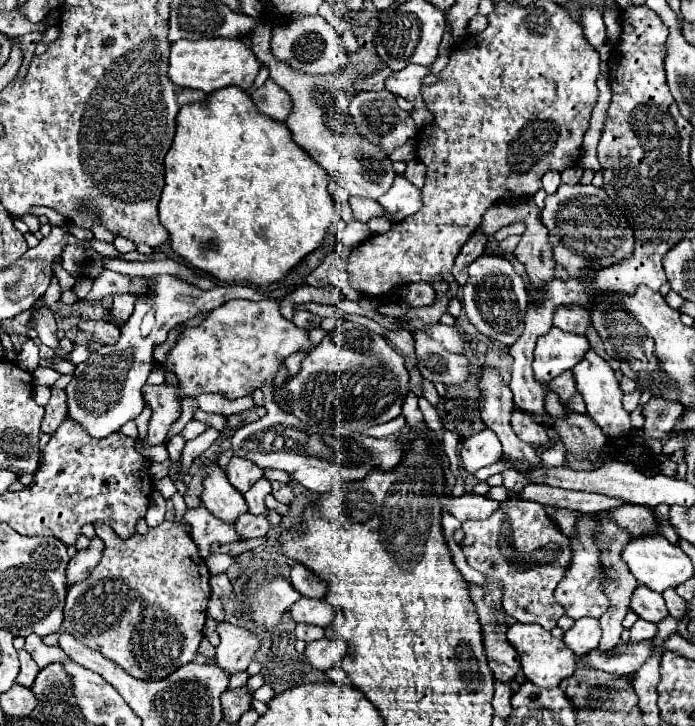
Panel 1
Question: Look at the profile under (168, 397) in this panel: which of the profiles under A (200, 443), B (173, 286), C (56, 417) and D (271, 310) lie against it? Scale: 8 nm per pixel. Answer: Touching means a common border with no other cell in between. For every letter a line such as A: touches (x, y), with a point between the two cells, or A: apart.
A: apart
B: touches (142, 393)
C: apart
D: touches (154, 385)

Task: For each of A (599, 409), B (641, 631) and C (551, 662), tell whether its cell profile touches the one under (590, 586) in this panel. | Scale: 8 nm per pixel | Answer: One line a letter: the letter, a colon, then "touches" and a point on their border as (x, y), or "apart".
A: apart
B: apart
C: apart

